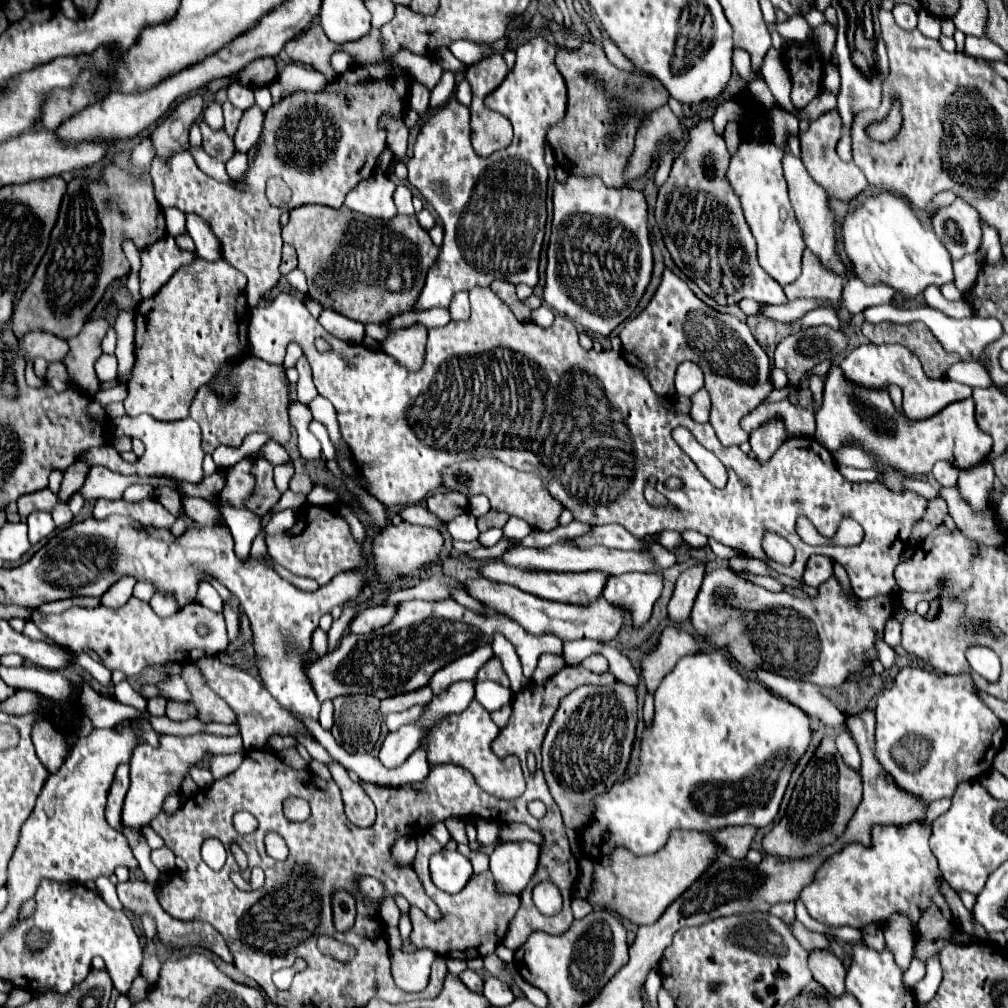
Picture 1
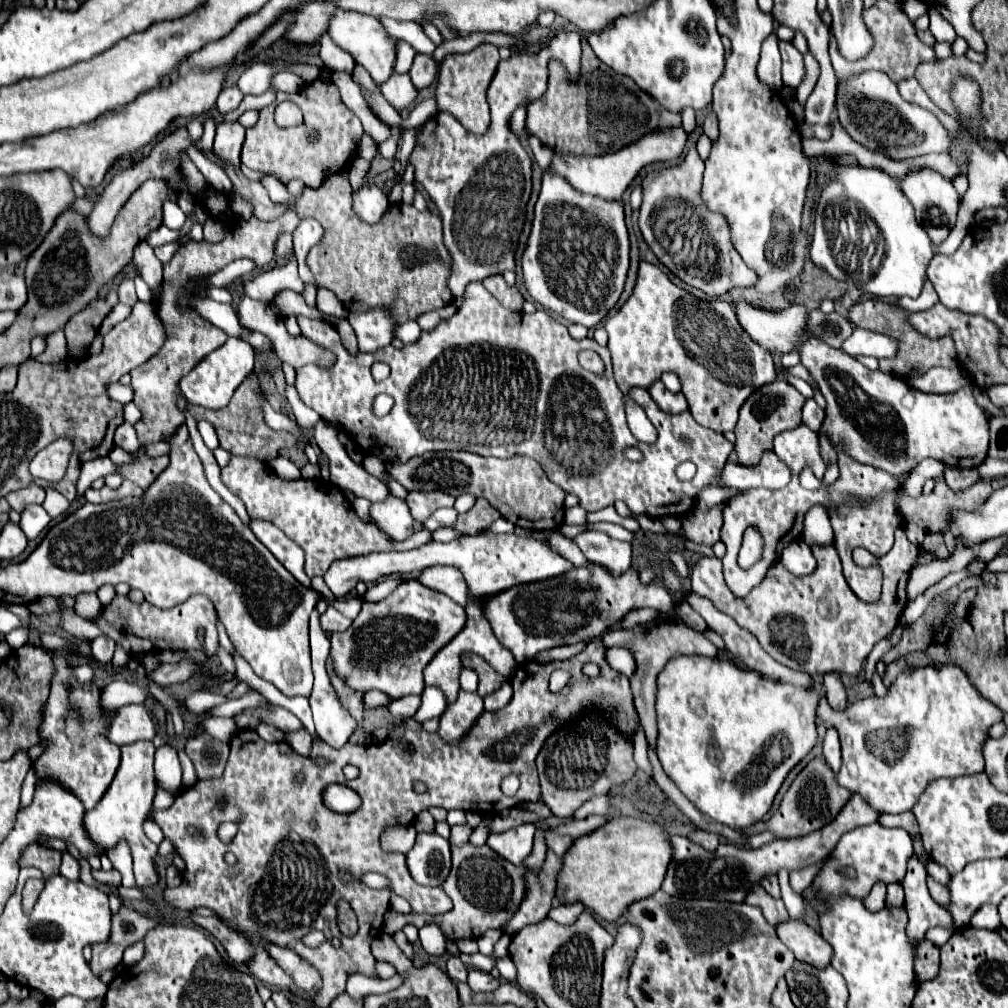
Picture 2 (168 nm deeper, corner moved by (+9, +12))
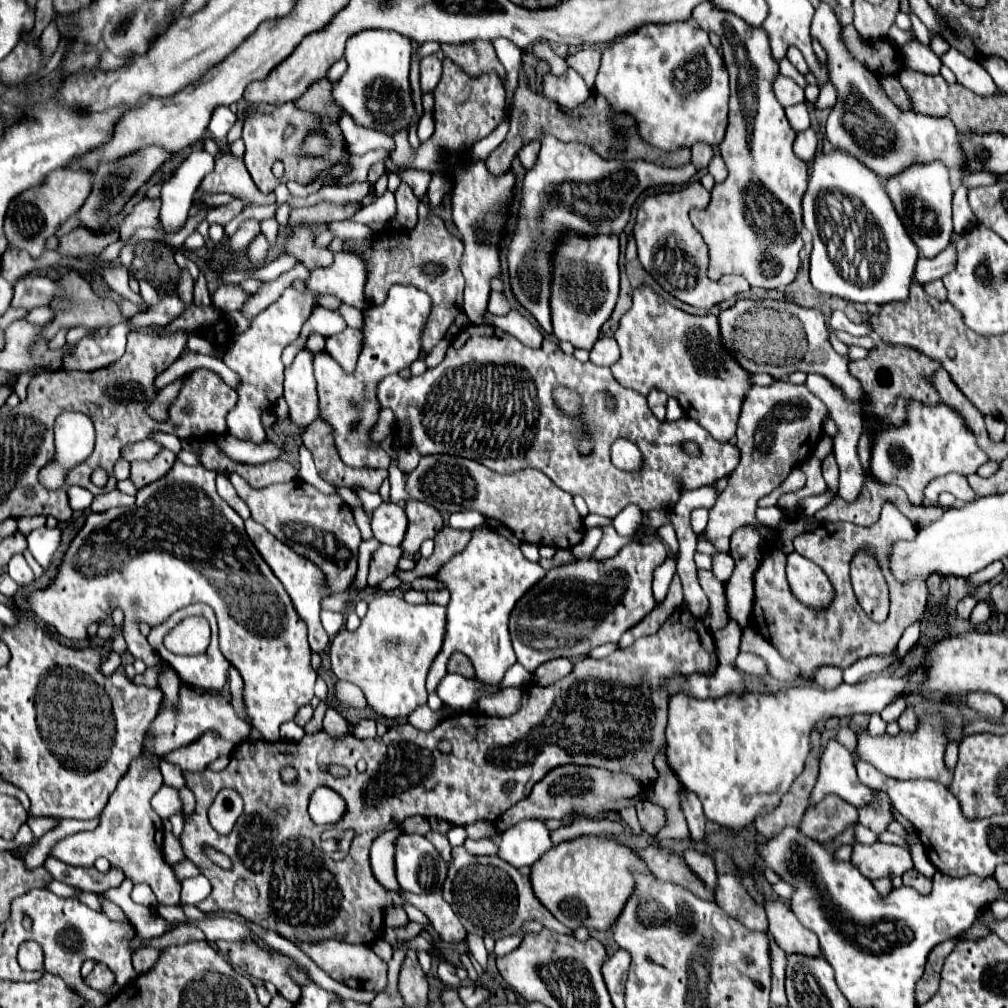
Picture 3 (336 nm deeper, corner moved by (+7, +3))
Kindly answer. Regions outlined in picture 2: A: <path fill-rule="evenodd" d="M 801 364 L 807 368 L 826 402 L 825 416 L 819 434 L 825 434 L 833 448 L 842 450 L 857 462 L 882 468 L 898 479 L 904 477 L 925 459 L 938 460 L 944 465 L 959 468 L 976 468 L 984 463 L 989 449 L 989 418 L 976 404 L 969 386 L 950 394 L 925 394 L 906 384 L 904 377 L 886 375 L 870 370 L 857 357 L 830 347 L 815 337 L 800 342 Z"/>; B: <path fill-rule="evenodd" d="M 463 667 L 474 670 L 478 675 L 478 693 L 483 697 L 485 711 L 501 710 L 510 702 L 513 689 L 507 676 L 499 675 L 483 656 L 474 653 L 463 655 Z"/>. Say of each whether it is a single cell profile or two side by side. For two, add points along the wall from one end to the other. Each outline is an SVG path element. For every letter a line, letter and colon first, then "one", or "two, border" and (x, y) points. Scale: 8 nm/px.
A: one
B: two, border (507, 680), (497, 689), (483, 697)

